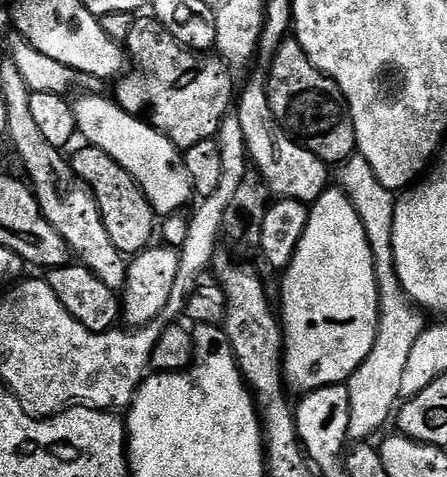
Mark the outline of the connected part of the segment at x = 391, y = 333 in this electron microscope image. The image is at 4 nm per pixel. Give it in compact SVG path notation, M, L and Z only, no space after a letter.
M359 152L354 153L353 157L336 167L335 182L341 193L347 196L347 200L351 200L363 224L363 232L367 232L377 277L379 297L377 299L375 344L367 360L363 360L363 364L355 368L355 372L349 377L347 383L351 396L349 437L353 440L369 440L372 439L369 437L376 430L384 428L388 418L390 421L394 417L402 401L403 372L407 368L408 358L411 357L411 348L415 348L415 340L419 340L419 336L426 328L427 319L421 307L409 299L395 272L395 256L391 248L391 228L395 220L395 204L397 203L394 191L383 188L383 184L379 184L379 176L375 176L371 164L367 164L367 160Z

